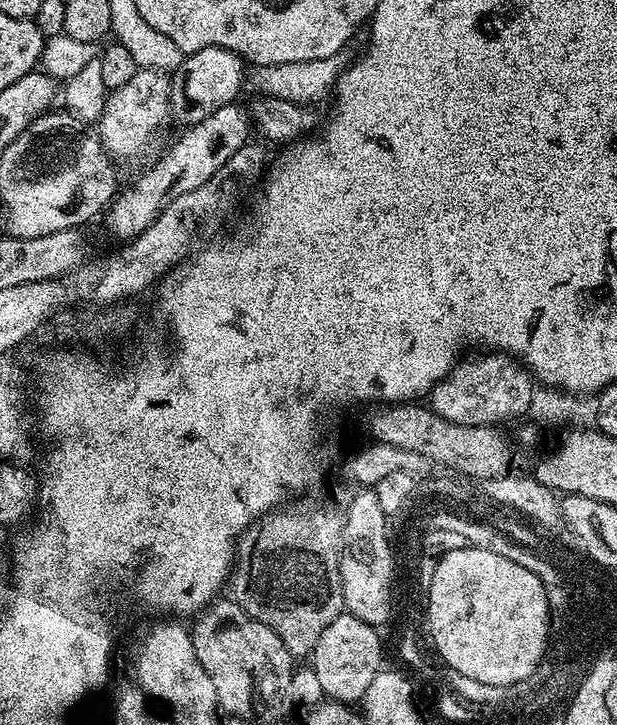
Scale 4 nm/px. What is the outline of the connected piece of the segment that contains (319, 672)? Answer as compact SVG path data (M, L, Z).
M342 614L322 630L318 646L310 653L310 666L329 700L339 700L349 706L363 701L370 682L374 682L376 673L381 671L380 632L358 618Z

